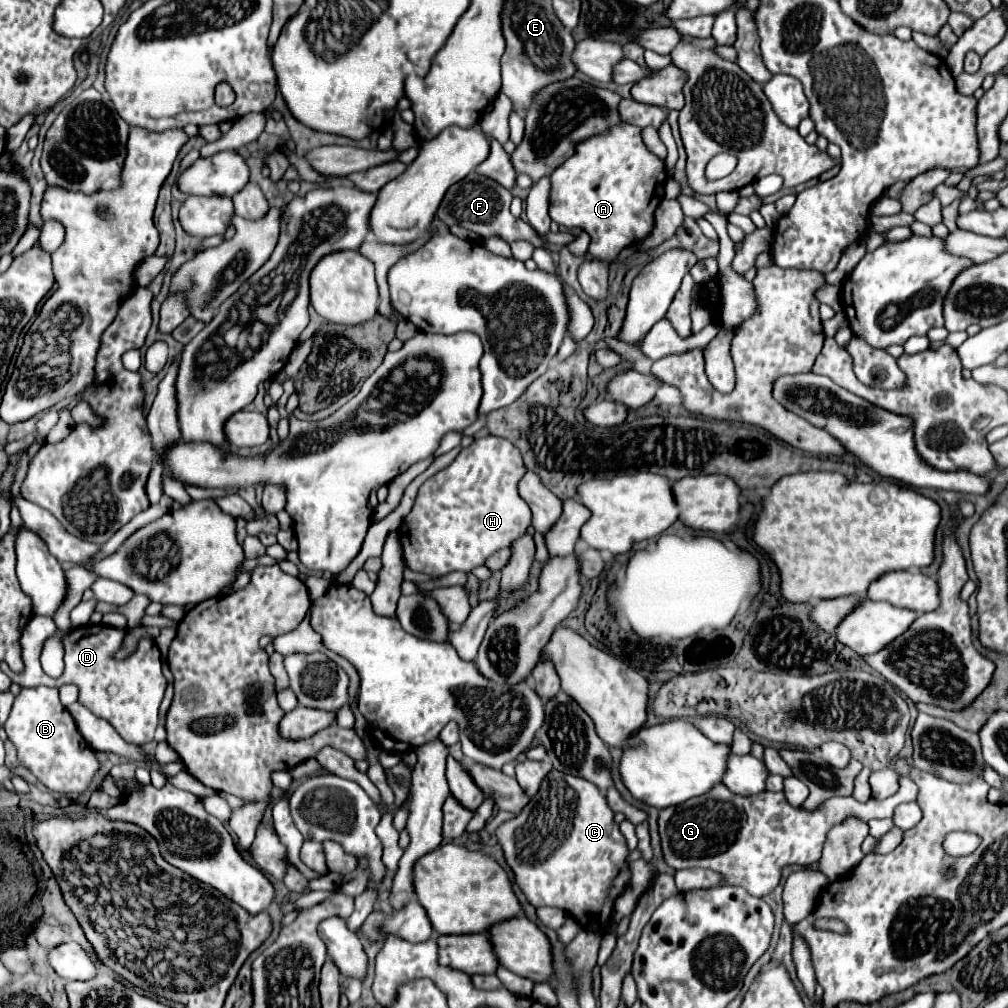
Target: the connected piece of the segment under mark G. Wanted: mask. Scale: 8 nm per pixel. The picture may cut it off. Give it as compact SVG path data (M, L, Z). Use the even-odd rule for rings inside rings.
M901 777L899 791L887 799L879 801L871 797L865 803L857 803L853 797L833 797L817 811L807 813L799 807L789 807L783 793L763 791L751 799L729 793L725 785L715 785L713 791L659 813L663 857L673 869L711 869L725 879L723 885L739 885L753 897L765 897L779 885L785 865L803 867L821 857L825 835L833 823L849 815L865 821L891 817L899 803L915 801L917 791L917 785L909 777Z

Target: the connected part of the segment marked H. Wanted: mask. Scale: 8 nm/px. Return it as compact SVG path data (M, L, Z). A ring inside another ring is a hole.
M495 435L475 439L449 467L441 469L421 485L411 513L397 529L405 565L415 573L443 577L451 571L471 571L473 567L483 565L485 559L493 555L493 551L509 547L509 543L519 539L521 533L525 533L531 525L531 511L517 495L517 483L525 471L527 469L523 465L521 453L509 439Z

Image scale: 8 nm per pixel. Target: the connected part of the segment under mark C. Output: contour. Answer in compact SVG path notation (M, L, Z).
M551 771L543 779L541 789L533 797L533 801L529 801L519 815L501 823L495 835L503 847L505 861L515 875L517 887L523 891L523 895L533 907L547 905L563 909L585 931L593 931L599 935L609 933L615 901L631 883L627 861L629 849L625 845L625 837L619 831L619 825L613 821L613 811L607 805L605 795L593 783L569 773Z

